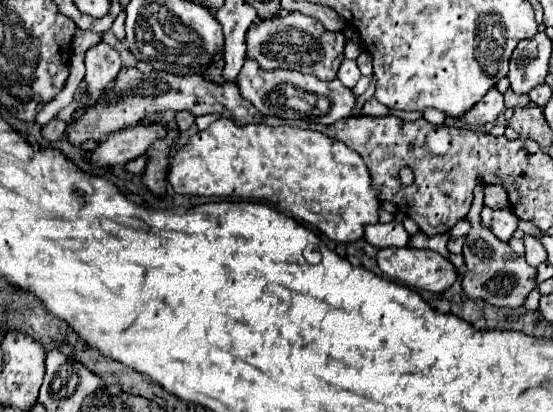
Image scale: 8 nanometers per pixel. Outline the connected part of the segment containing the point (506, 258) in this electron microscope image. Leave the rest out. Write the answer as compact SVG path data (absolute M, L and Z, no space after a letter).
M479 181L475 187L471 210L465 216L465 220L471 222L471 230L465 236L465 246L463 246L463 258L467 266L467 272L463 276L463 290L469 298L483 300L497 308L521 308L529 292L537 288L537 268L529 266L523 256L517 256L509 244L497 240L493 232L481 224L484 189L485 184Z

